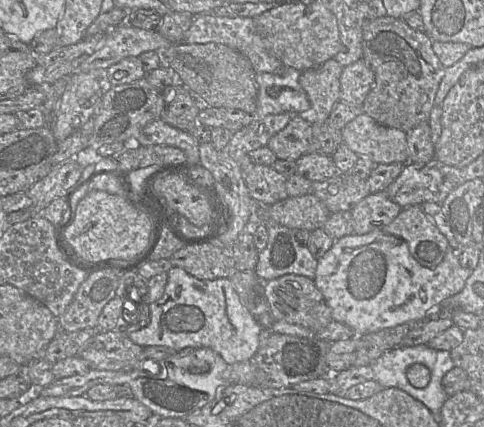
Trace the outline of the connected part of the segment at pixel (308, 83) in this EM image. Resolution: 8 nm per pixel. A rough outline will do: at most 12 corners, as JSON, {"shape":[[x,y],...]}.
{"shape":[[334,58],[301,71],[311,122],[326,122],[340,100],[344,67]]}

